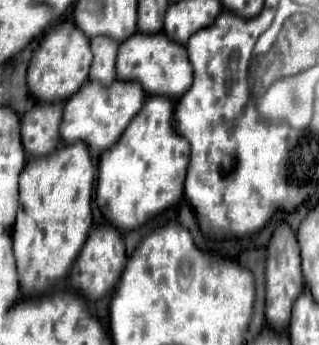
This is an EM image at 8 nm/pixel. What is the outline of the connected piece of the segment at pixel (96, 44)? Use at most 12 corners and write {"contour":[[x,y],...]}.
{"contour":[[91,39],[89,81],[109,87],[115,81],[119,43]]}

